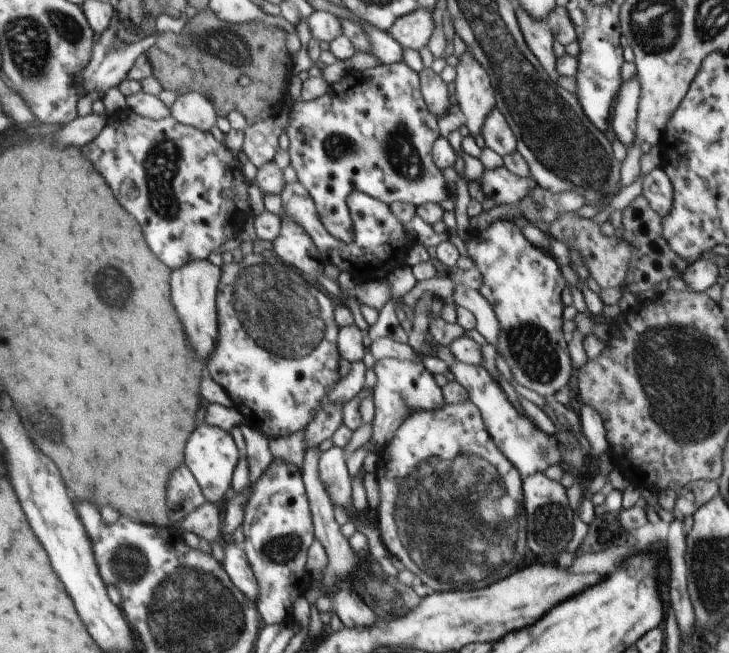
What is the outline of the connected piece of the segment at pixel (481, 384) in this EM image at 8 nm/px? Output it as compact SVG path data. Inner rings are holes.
M458 361L449 367L449 370L456 377L456 381L468 391L469 398L480 410L486 430L490 433L495 445L518 469L522 479L536 473L543 473L548 466L558 466L563 462L562 453L558 448L560 443L556 441L554 435L540 431L530 417L516 411L490 369ZM542 450L546 450L546 454L542 454Z

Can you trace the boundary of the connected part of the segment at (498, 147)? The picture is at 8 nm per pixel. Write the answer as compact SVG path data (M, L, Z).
M496 108L486 118L481 135L486 147L491 148L502 157L517 151L517 138L509 122L506 122L504 115Z

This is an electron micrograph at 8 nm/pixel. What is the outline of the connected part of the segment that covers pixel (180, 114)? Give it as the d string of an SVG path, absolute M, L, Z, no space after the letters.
M187 91L186 94L178 95L170 110L171 116L179 123L203 131L209 131L216 125L212 102L199 91Z

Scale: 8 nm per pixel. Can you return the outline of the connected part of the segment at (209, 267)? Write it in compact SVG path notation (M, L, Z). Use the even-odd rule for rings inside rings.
M208 259L191 260L171 270L172 302L200 358L208 358L208 354L214 350L214 342L218 336L216 299L222 274L221 267L210 263Z

